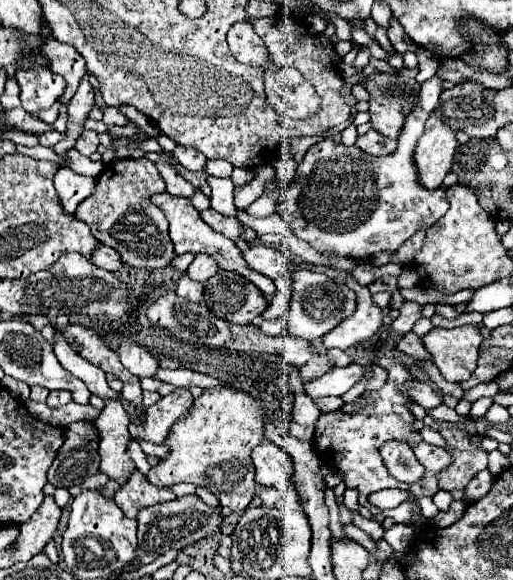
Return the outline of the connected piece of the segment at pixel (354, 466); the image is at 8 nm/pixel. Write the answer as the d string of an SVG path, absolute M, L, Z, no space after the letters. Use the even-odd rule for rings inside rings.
M377 357L377 363L381 367L385 367L389 371L389 379L385 383L383 389L379 391L373 391L373 393L363 393L361 397L357 397L353 403L349 405L343 405L341 409L333 411L333 413L321 413L319 421L315 423L315 443L313 447L317 449L317 455L321 457L321 461L329 467L329 469L335 469L335 471L343 471L345 473L345 483L347 487L351 489L357 489L359 491L359 503L369 509L373 515L377 513L383 513L385 517L391 517L395 523L403 523L403 525L409 525L411 523L411 517L415 513L419 513L419 505L417 501L423 497L423 495L429 495L433 497L437 491L439 491L439 485L437 485L437 473L441 469L445 469L445 465L449 465L451 457L449 453L443 449L443 447L435 447L435 445L429 445L421 439L419 431L415 431L413 427L413 415L411 411L407 409L407 403L409 403L409 397L405 397L403 393L399 393L397 385L403 385L405 381L411 381L411 373L405 365L397 363L395 359L389 359L389 357ZM389 439L399 439L399 441L407 441L415 453L415 457L419 459L419 463L425 467L427 475L423 475L421 481L417 483L401 483L397 481L395 477L391 477L385 469L385 465L381 463L381 455L379 455L379 447L389 441ZM391 487L397 487L397 489L407 489L413 493L415 501L405 501L401 503L399 507L395 509L377 509L369 503L369 495L379 491L379 489L391 489Z

